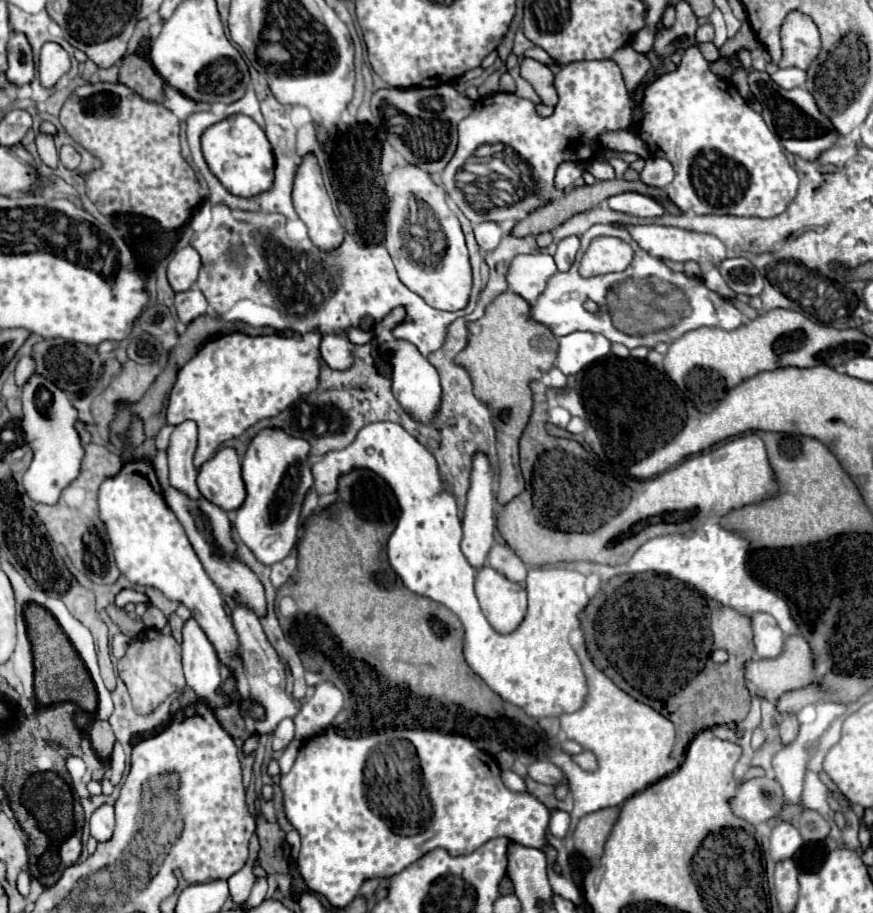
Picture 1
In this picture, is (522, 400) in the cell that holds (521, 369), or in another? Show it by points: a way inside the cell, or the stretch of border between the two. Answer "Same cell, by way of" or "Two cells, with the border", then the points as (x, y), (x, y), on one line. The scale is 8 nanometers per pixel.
Same cell, by way of (521, 385)

